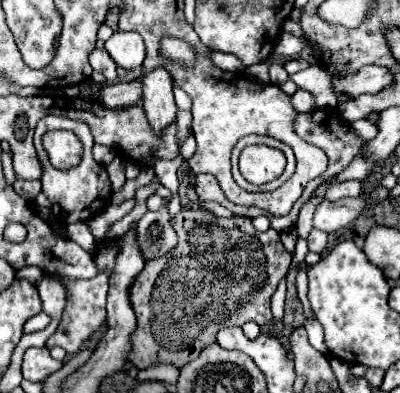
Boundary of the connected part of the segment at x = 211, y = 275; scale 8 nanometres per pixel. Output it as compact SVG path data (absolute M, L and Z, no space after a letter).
M182 208L170 221L178 237L176 249L166 257L148 261L130 289L132 307L138 317L138 329L132 335L134 349L130 363L138 369L148 369L160 363L172 363L182 369L186 363L196 359L202 349L216 343L216 333L220 329L234 325L242 327L246 321L254 321L260 327L272 323L270 299L292 261L292 255L284 249L280 235L274 229L260 233L246 217L224 219L200 209Z

